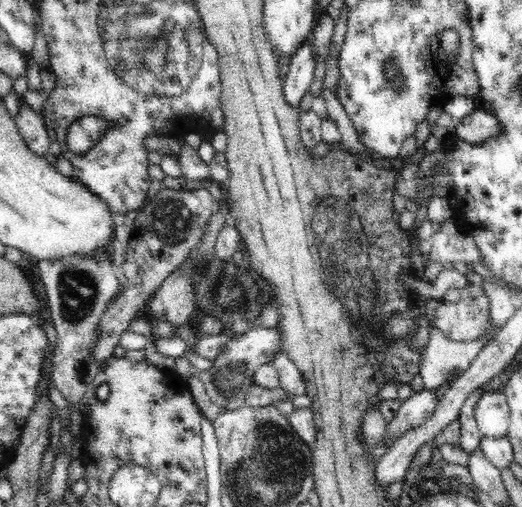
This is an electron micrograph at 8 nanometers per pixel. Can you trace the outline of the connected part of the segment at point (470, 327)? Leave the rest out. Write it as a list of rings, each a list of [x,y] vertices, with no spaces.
[[[469,282],[460,295],[457,303],[448,302],[435,310],[429,327],[439,328],[451,341],[473,341],[491,324],[489,298],[481,286]]]

